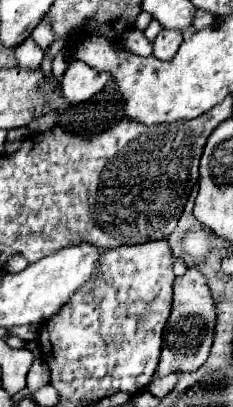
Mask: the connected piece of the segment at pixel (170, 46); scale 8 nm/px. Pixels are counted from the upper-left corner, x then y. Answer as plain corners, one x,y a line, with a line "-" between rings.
162,30
152,42
154,44
154,56
158,60
172,60
172,56
178,52
182,40
184,40
184,32

